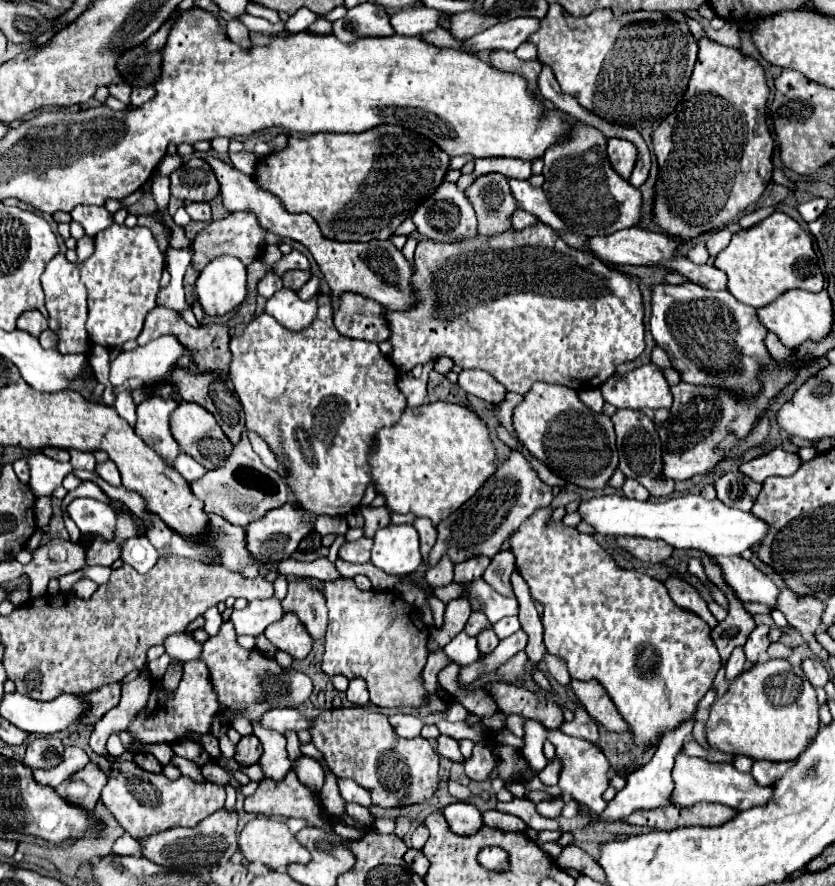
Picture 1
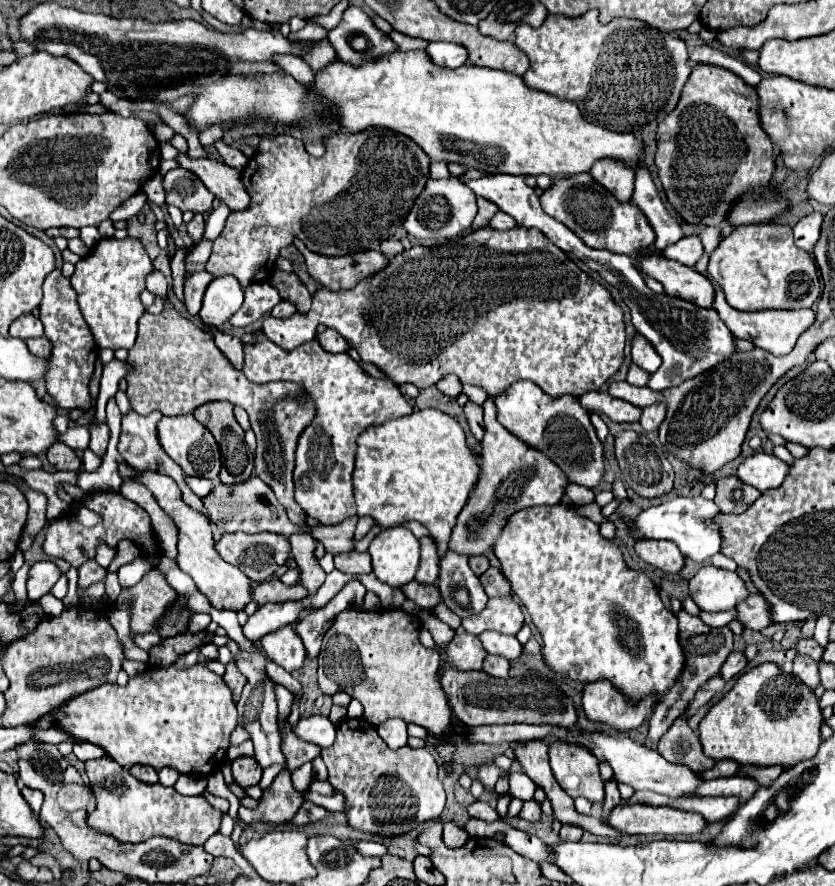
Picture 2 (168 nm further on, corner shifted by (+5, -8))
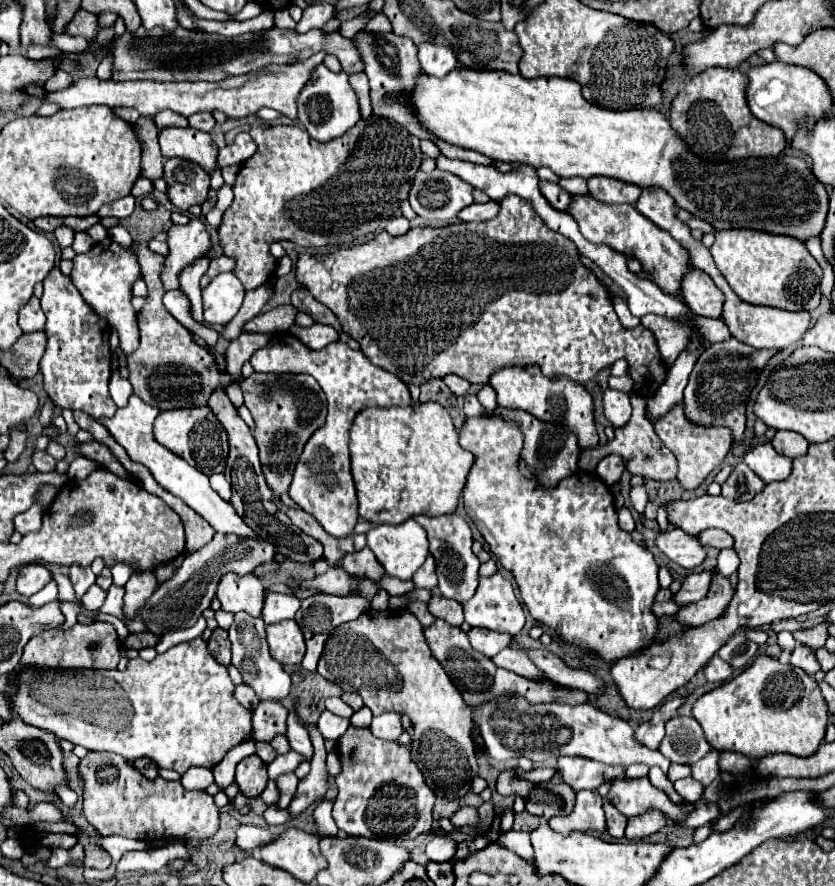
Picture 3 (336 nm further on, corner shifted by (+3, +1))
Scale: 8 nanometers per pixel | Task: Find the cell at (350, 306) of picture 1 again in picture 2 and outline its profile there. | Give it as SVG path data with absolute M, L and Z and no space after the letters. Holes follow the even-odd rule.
M325 330L325 332L321 332L321 334L317 336L317 340L319 340L319 344L321 344L327 352L333 352L333 354L351 350L351 344L347 344L347 340L345 340L337 330Z

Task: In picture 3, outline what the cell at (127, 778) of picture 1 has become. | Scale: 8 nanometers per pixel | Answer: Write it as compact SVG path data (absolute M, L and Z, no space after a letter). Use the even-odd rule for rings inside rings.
M87 753L79 761L83 783L83 813L103 835L121 835L143 841L211 837L219 829L219 809L205 791L185 791L179 781L143 777L133 763L115 753Z

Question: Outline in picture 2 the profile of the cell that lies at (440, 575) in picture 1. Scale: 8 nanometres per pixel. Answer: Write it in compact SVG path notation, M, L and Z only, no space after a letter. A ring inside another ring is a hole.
M415 410L409 416L401 416L381 426L367 428L359 436L357 444L359 448L353 470L357 516L371 516L381 528L391 528L409 520L417 520L431 532L431 538L437 544L437 554L439 558L443 558L457 514L467 504L469 494L479 478L479 462L467 446L461 424L443 412Z

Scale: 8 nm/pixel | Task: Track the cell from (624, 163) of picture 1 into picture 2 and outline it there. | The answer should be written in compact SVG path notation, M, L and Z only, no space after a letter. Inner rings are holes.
M603 158L603 160L597 160L591 168L591 176L603 184L619 202L625 202L625 200L631 200L631 194L633 194L633 182L635 182L635 176L633 176L633 168L623 162L623 160L611 160L611 158Z

